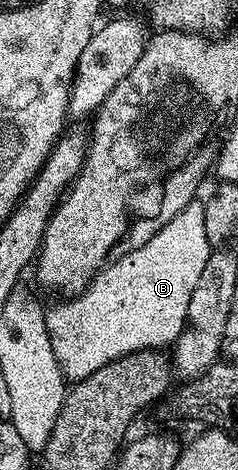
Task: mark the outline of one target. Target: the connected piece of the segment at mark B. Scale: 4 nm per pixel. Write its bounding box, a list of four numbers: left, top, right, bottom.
[45,201,211,380]

